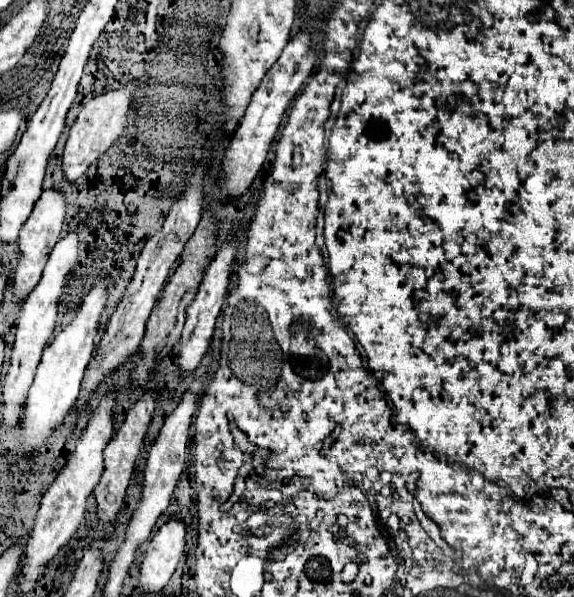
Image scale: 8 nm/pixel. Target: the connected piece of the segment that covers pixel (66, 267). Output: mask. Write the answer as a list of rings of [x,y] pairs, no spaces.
[[[70,229],[52,249],[50,257],[48,257],[48,263],[42,271],[42,279],[40,283],[34,287],[34,291],[28,295],[28,299],[24,301],[22,305],[22,311],[18,315],[18,325],[16,325],[16,341],[14,341],[14,349],[12,349],[12,365],[8,369],[8,375],[6,375],[6,381],[2,385],[2,401],[4,401],[4,407],[2,407],[2,421],[4,421],[4,429],[16,425],[16,419],[18,419],[18,413],[20,413],[20,407],[26,403],[26,395],[28,395],[28,389],[32,385],[32,379],[34,379],[34,373],[36,373],[36,367],[40,363],[40,357],[42,357],[42,351],[56,327],[56,315],[58,315],[58,303],[60,303],[60,297],[64,293],[64,287],[66,287],[66,281],[68,277],[74,273],[78,265],[78,235],[74,229]]]

